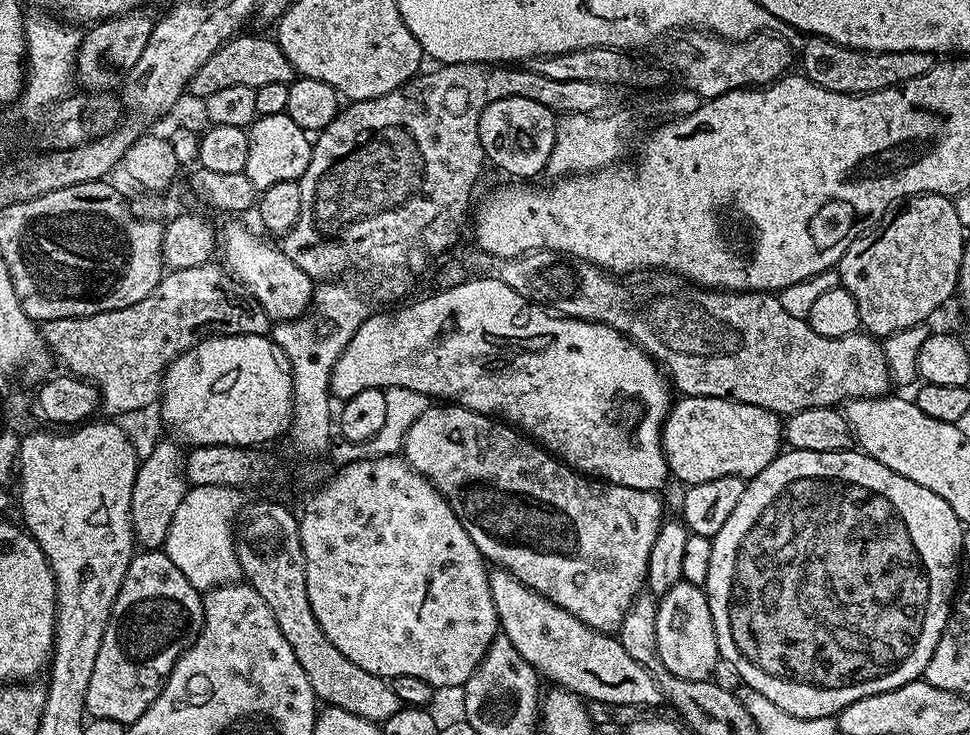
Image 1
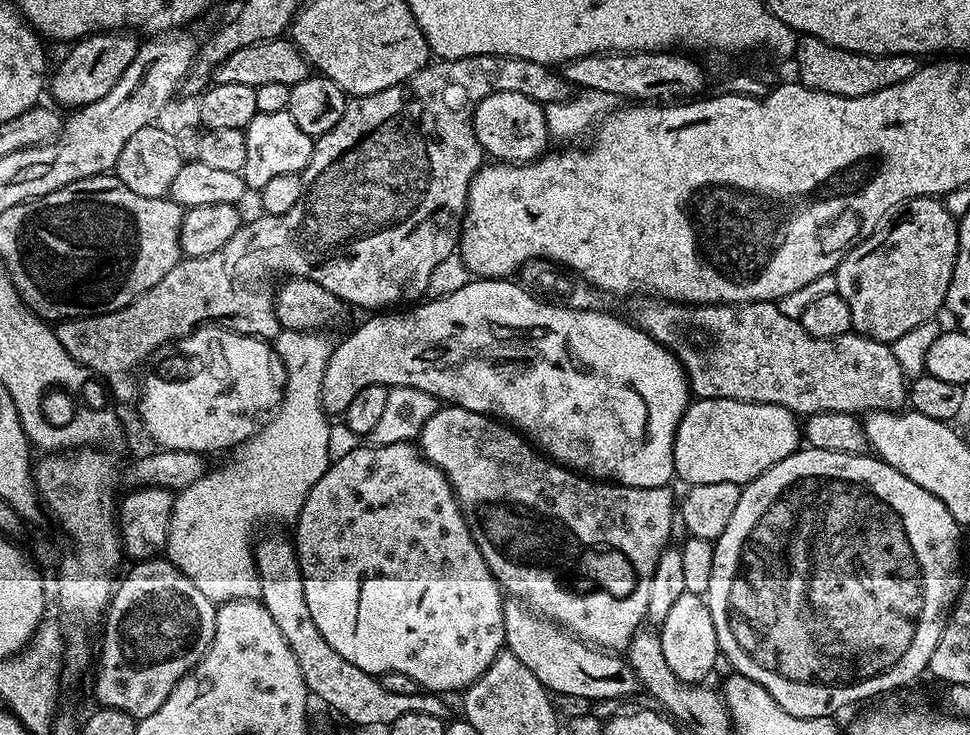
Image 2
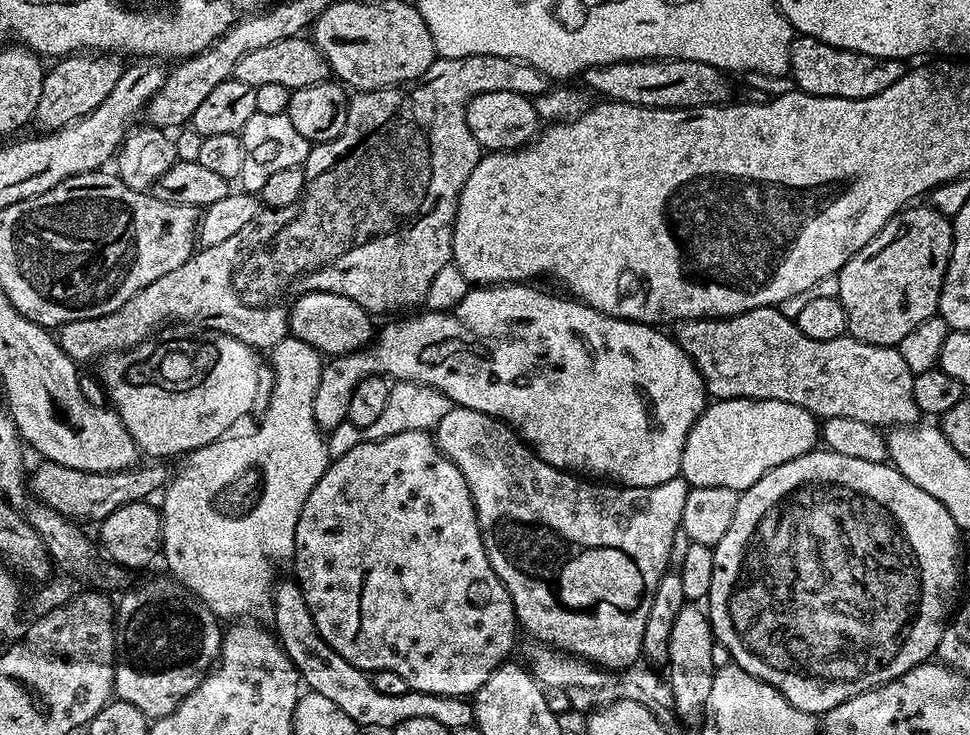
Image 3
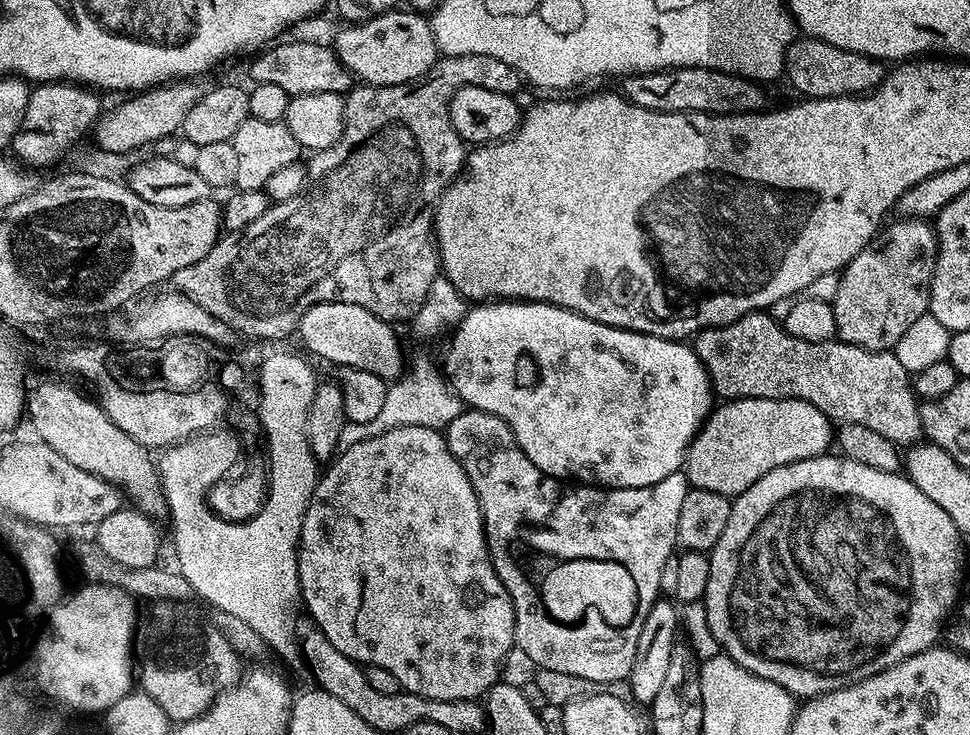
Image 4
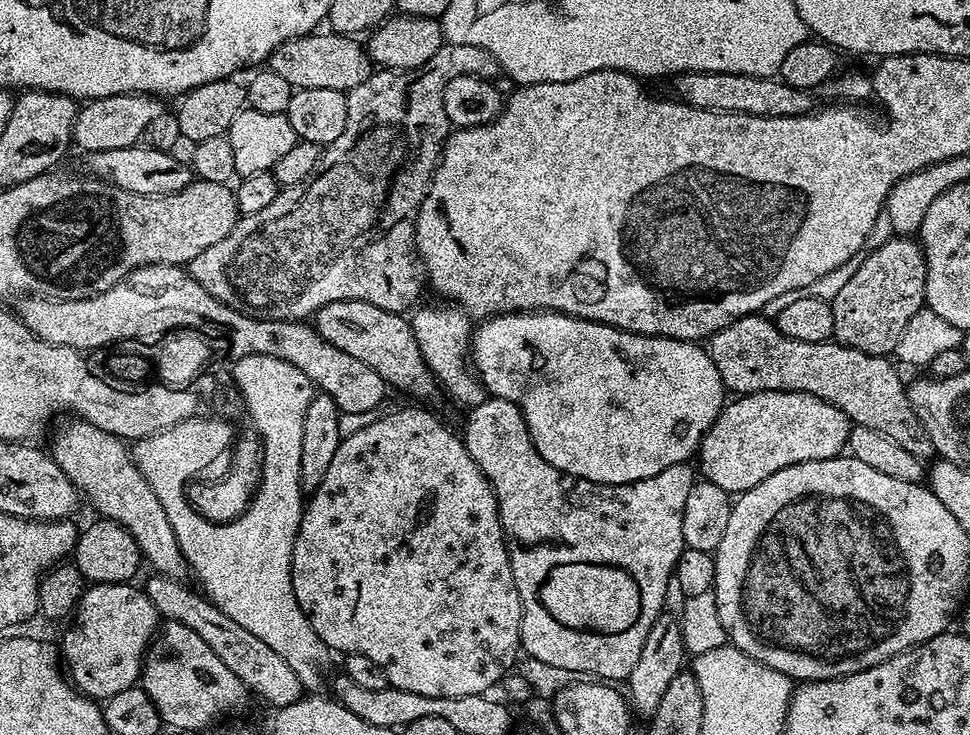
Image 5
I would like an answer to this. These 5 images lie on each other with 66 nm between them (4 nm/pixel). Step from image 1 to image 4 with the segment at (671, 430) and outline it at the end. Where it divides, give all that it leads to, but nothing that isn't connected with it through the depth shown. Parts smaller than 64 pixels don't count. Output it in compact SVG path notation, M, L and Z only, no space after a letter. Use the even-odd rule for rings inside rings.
M742 398L729 400L721 405L721 408L720 405L713 407L708 419L704 421L688 448L686 475L692 488L714 490L714 494L735 498L750 486L754 486L758 478L770 474L770 470L778 466L825 455L834 440L833 421L829 420L826 414L822 414L822 410L801 400Z

